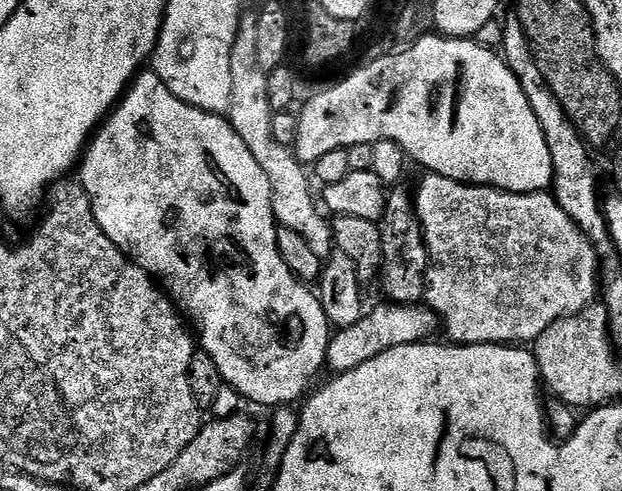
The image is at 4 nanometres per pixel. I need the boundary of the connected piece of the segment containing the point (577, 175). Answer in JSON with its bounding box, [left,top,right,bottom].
[501,16,606,236]

